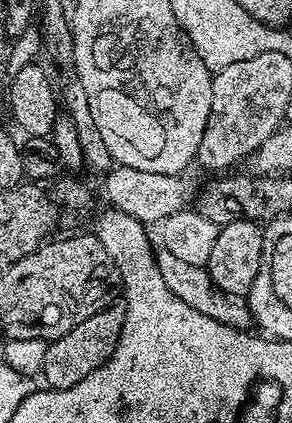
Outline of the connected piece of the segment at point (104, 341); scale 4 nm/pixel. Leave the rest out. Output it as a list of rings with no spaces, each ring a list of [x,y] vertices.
[[[115,298],[107,307],[93,314],[93,318],[85,318],[81,326],[73,326],[69,334],[50,341],[43,349],[41,380],[43,376],[44,382],[47,383],[44,385],[48,389],[77,386],[81,378],[93,374],[93,370],[97,370],[104,362],[110,360],[121,338],[121,330],[125,326],[126,317],[126,303],[122,299]]]

